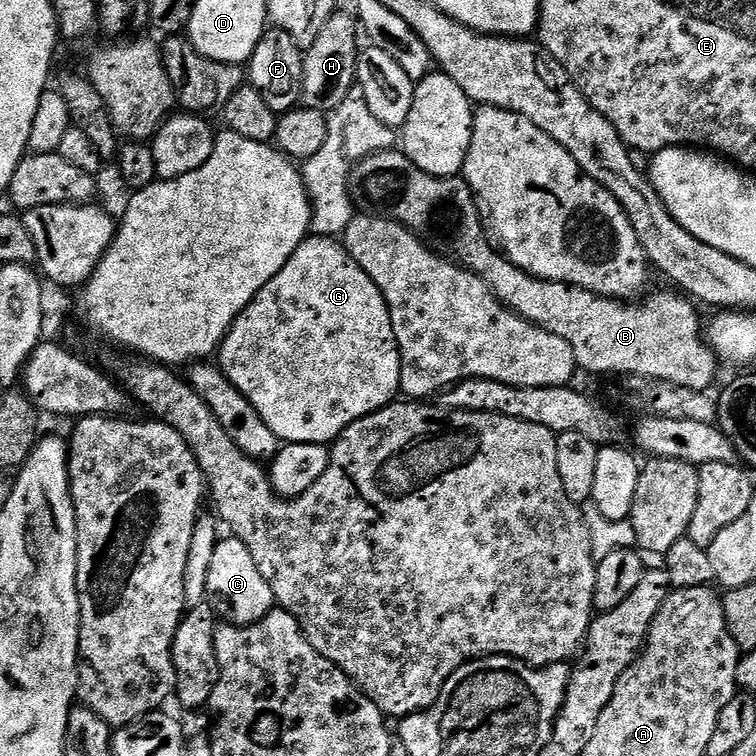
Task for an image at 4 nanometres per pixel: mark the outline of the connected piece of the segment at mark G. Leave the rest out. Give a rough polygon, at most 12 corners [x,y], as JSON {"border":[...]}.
{"border":[[312,234],[220,343],[284,444],[400,392],[378,286]]}

